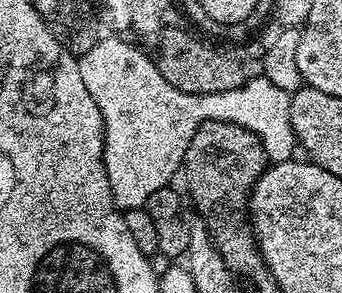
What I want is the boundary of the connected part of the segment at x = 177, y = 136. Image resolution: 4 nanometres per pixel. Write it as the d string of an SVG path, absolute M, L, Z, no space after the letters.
M125 37L98 38L87 54L80 56L76 64L77 74L83 77L87 93L95 97L105 122L105 172L111 185L113 199L122 209L144 207L145 202L159 189L170 186L173 174L182 170L182 159L190 139L203 122L217 120L237 124L254 133L262 143L267 158L282 163L294 156L297 142L290 121L290 92L277 87L263 75L248 78L243 86L213 94L183 94L178 88L165 82L158 64L149 60L137 47L132 47Z

